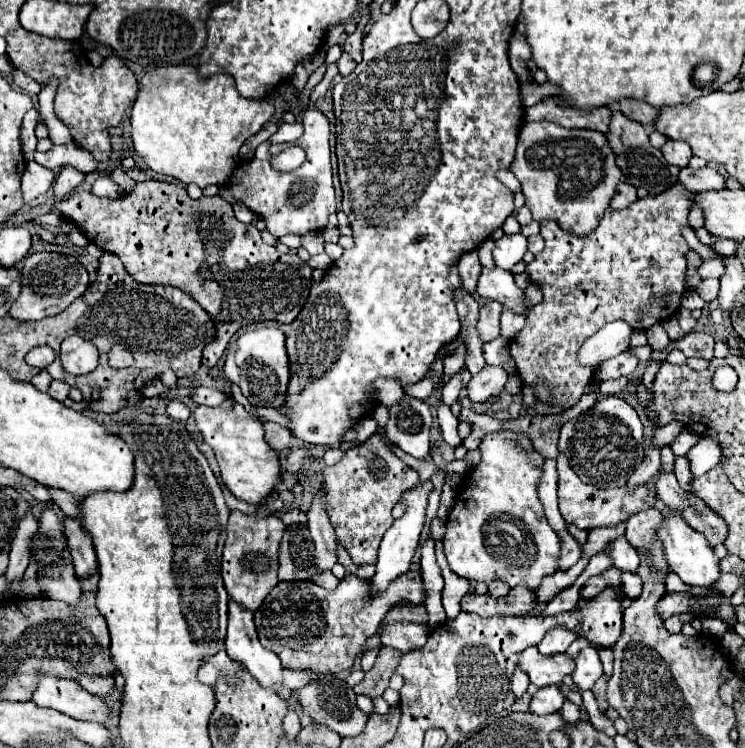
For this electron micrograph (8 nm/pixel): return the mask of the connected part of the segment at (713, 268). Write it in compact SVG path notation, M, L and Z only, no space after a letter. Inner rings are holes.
M717 257L717 259L711 259L711 261L705 261L701 267L699 267L699 275L705 279L705 277L721 277L721 273L725 271L723 267L723 261Z

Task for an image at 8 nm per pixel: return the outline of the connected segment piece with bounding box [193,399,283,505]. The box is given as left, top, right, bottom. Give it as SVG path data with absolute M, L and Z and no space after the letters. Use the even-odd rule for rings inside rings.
M225 399L217 407L199 405L195 411L197 429L205 443L209 443L215 451L215 457L221 467L221 477L227 489L241 501L249 505L261 505L281 483L283 465L275 449L265 441L265 429L259 421L255 421L241 403L233 399Z

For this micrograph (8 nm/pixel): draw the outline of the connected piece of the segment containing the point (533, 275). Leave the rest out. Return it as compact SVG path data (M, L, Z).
M677 183L675 187L669 187L667 191L663 191L663 193L659 193L659 195L647 195L645 199L637 199L635 203L631 203L631 205L625 207L625 209L619 209L619 211L607 209L607 211L603 213L599 225L595 227L595 231L591 231L591 235L581 235L581 237L579 237L579 235L571 235L569 231L563 231L563 229L561 229L555 221L551 221L551 219L549 219L549 221L541 221L541 237L545 239L545 249L543 249L541 253L537 253L535 259L533 259L533 263L529 263L529 265L525 267L525 273L529 275L531 283L541 289L543 301L537 303L533 309L527 311L527 315L525 315L525 317L527 317L525 327L523 327L523 331L519 331L519 333L511 339L509 353L511 353L511 357L513 357L515 365L517 365L517 373L519 373L519 377L523 379L525 385L533 385L533 387L535 387L535 385L541 385L541 383L549 385L549 391L551 391L551 405L559 405L559 407L563 407L565 411L571 409L571 407L581 399L585 387L591 383L595 370L593 367L585 367L577 363L577 351L579 351L579 347L583 345L583 341L587 341L591 335L595 335L595 333L599 331L599 327L603 327L603 325L607 325L607 323L611 323L611 321L615 321L615 319L623 319L625 323L631 325L633 331L647 331L647 329L653 327L655 323L667 321L669 317L677 315L677 309L681 307L681 297L683 297L683 293L685 293L685 271L687 271L687 259L685 259L685 255L687 255L687 251L689 251L689 245L687 245L687 241L683 239L683 235L681 235L681 227L687 225L687 215L689 215L689 209L691 209L691 201L689 201L691 195L693 195L693 193L689 193L685 187L679 187L679 183Z

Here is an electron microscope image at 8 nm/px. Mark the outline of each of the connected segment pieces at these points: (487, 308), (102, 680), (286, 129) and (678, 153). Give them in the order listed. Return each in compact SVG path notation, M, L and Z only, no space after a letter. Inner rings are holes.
M487 301L485 305L481 305L479 321L477 321L477 331L479 331L479 337L483 339L483 343L493 341L495 337L499 337L501 309L503 309L501 303L495 303L495 301Z
M83 675L77 679L79 685L83 685L85 691L95 693L95 695L111 695L115 689L115 679L113 677L89 677Z
M283 123L278 131L273 134L268 141L271 144L279 143L291 143L296 141L303 134L303 125L302 123Z
M667 141L661 147L661 153L671 165L677 165L677 167L687 167L689 159L693 157L691 147L687 143L683 143L683 141Z

